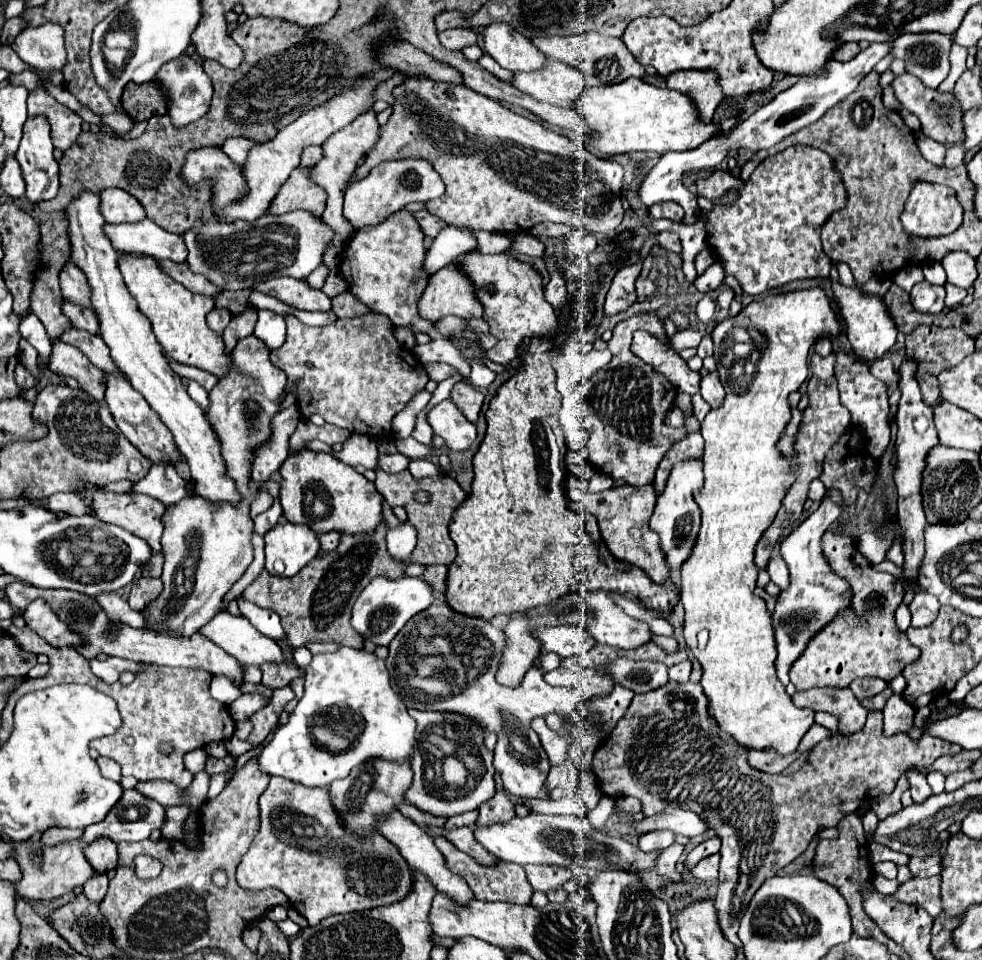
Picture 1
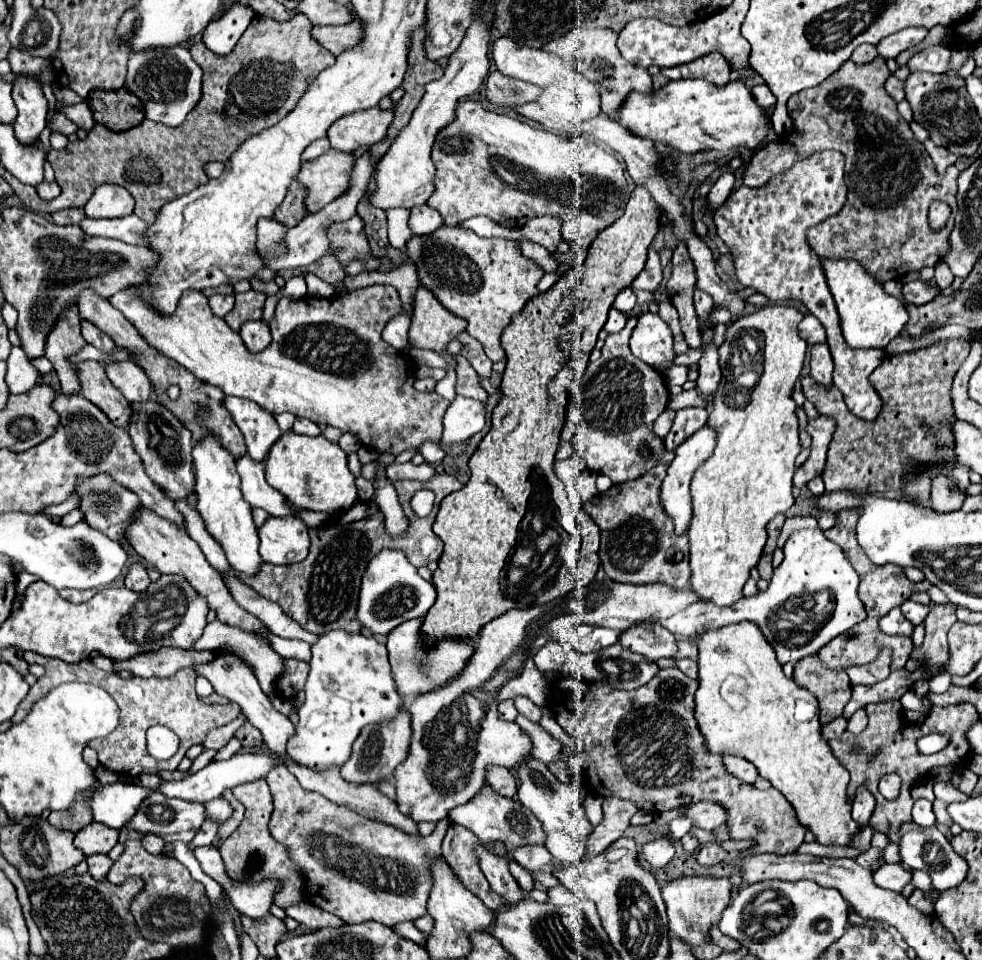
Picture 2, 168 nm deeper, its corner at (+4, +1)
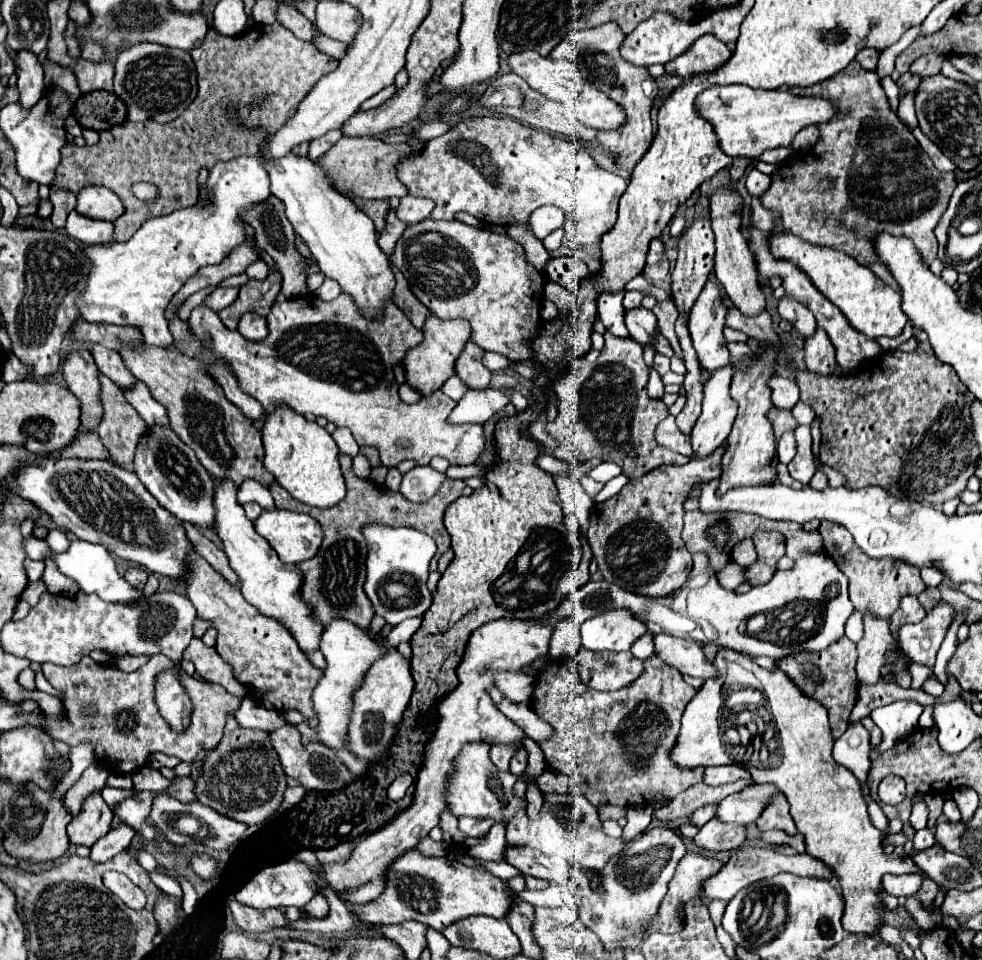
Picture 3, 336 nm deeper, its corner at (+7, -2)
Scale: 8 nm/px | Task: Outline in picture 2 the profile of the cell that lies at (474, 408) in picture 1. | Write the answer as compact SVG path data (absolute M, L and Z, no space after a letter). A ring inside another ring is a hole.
M457 355L455 363L457 363L457 367L455 367L455 371L457 371L457 393L463 397L477 399L477 401L487 401L487 391L481 387L479 375L471 367L471 363L463 355Z

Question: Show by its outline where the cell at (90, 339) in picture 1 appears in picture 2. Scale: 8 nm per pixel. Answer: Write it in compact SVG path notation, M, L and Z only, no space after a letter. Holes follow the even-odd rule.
M119 361L119 363L105 363L107 377L111 383L133 403L151 399L151 381L147 375L133 363L133 361Z

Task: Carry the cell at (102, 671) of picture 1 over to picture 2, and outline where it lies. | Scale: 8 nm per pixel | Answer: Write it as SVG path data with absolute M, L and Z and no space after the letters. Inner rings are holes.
M161 647L153 653L143 653L127 661L115 661L115 669L117 673L121 673L123 669L129 669L137 677L171 677L175 671L183 667L209 663L213 659L215 659L213 651Z

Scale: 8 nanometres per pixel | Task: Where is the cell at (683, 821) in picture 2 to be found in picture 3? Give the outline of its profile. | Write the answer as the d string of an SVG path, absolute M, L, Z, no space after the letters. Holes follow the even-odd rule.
M708 804L704 808L698 808L692 816L690 816L690 822L696 826L696 828L702 828L710 818L714 818L714 810L716 810L716 804Z

